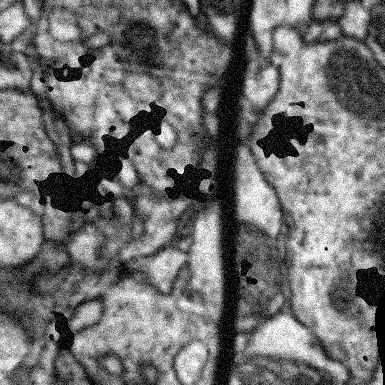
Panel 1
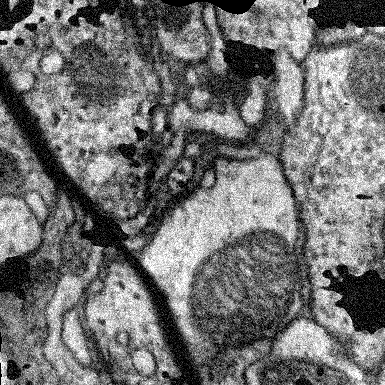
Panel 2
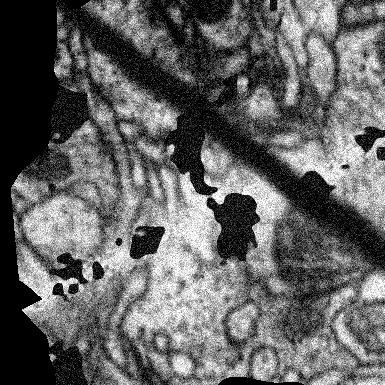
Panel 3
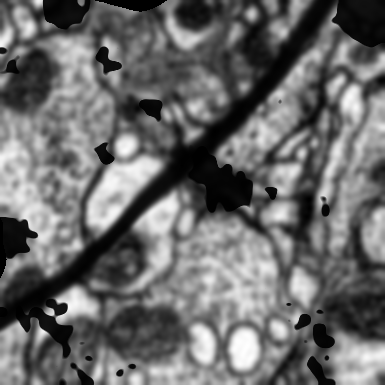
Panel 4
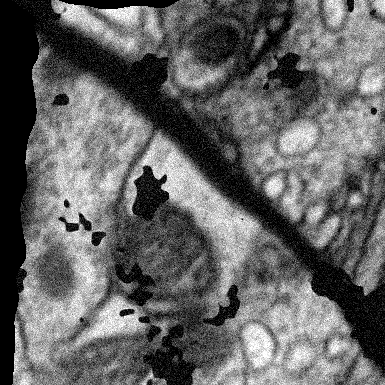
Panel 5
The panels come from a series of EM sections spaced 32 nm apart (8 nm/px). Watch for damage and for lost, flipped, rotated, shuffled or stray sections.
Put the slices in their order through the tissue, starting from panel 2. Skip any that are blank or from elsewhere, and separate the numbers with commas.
2, 3, 1, 5, 4

